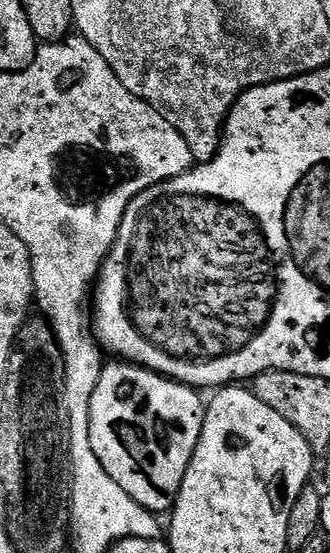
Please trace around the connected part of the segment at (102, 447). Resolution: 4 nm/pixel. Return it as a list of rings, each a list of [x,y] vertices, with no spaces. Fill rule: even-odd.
[[[112,360],[105,365],[102,376],[98,380],[98,388],[94,388],[94,396],[90,400],[90,444],[94,448],[94,456],[98,456],[98,460],[102,460],[102,468],[106,468],[106,472],[110,472],[110,480],[114,480],[114,484],[120,485],[122,492],[127,492],[134,501],[142,504],[142,508],[152,511],[157,516],[167,515],[175,506],[176,497],[182,488],[182,480],[186,476],[186,468],[194,456],[194,448],[200,439],[206,402],[196,394],[199,393],[193,387],[184,386],[173,378],[163,378],[162,375],[148,370],[145,366],[137,366],[123,360]]]

